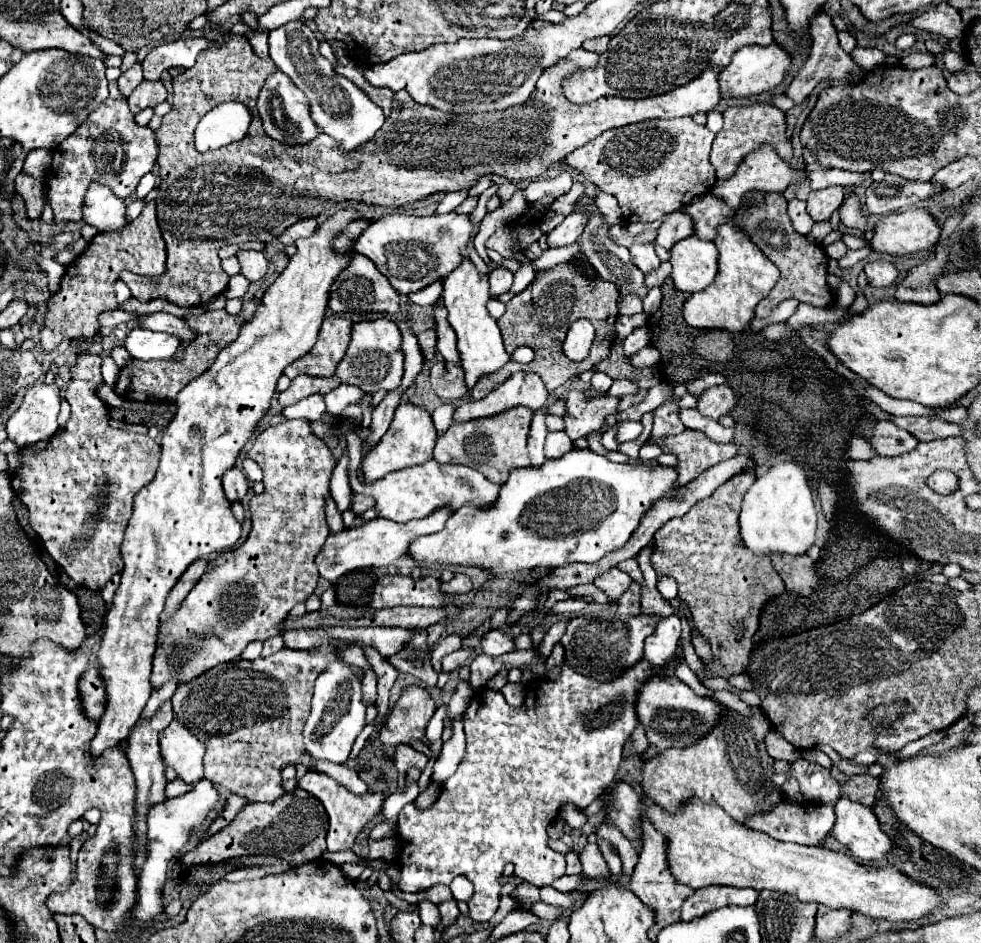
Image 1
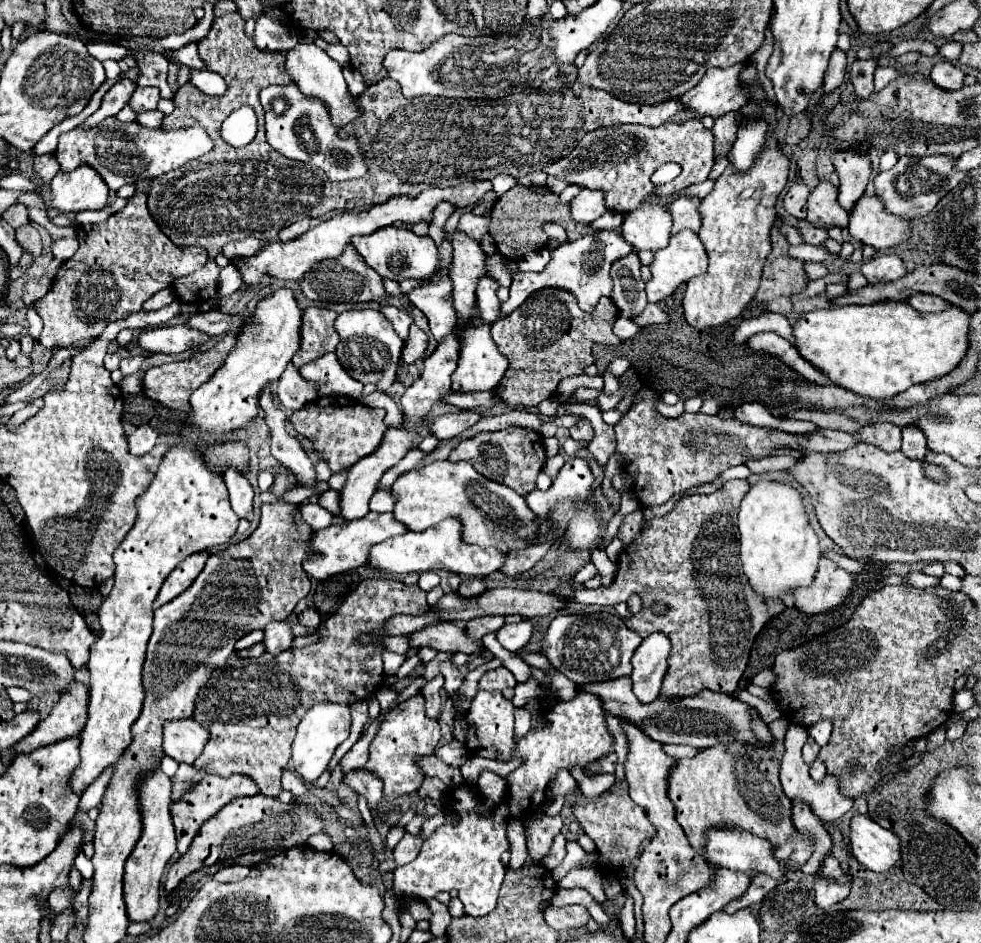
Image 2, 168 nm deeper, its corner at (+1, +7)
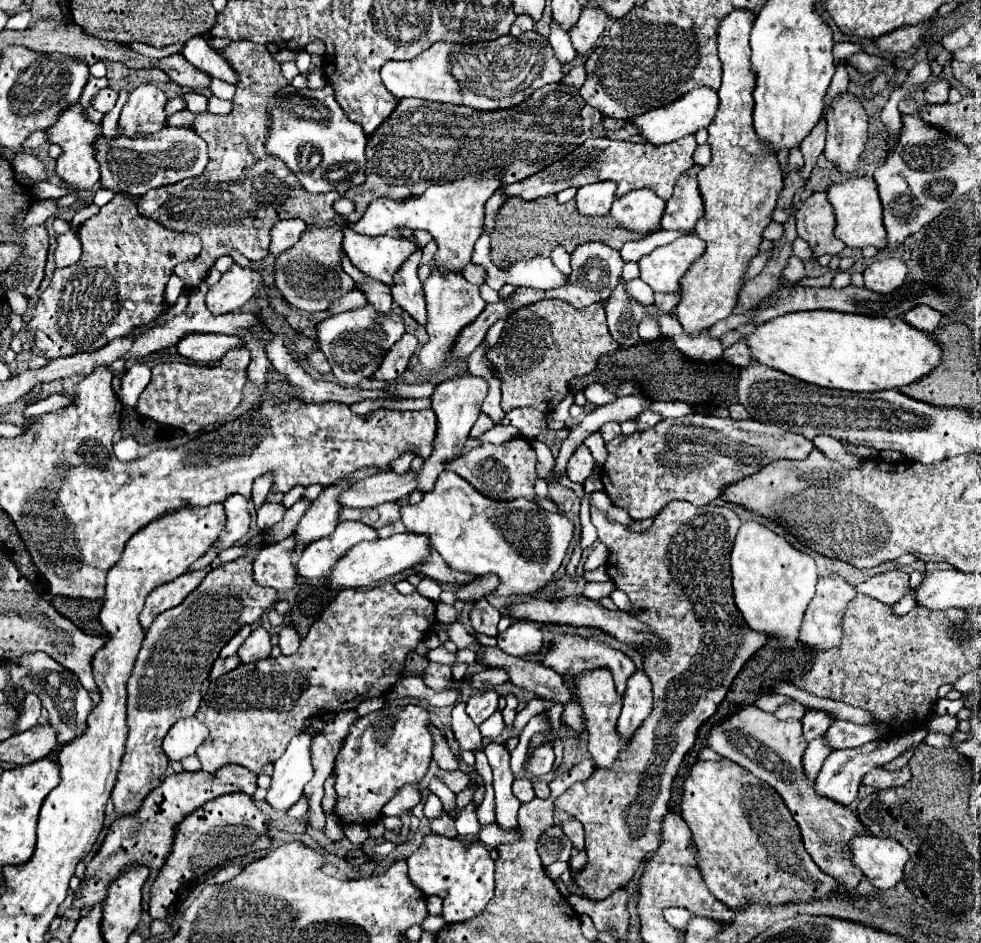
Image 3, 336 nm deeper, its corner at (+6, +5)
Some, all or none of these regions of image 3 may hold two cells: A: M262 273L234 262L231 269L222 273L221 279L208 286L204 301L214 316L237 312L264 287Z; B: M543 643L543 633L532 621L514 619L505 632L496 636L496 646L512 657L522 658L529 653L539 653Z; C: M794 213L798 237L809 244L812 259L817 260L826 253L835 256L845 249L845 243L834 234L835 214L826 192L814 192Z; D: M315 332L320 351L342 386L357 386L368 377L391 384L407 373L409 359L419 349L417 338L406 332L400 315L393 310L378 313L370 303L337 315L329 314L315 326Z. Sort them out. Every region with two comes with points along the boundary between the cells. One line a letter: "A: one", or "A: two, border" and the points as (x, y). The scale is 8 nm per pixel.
A: one
B: one
C: one
D: two, border (406, 332), (384, 354), (383, 359), (376, 367), (372, 376)

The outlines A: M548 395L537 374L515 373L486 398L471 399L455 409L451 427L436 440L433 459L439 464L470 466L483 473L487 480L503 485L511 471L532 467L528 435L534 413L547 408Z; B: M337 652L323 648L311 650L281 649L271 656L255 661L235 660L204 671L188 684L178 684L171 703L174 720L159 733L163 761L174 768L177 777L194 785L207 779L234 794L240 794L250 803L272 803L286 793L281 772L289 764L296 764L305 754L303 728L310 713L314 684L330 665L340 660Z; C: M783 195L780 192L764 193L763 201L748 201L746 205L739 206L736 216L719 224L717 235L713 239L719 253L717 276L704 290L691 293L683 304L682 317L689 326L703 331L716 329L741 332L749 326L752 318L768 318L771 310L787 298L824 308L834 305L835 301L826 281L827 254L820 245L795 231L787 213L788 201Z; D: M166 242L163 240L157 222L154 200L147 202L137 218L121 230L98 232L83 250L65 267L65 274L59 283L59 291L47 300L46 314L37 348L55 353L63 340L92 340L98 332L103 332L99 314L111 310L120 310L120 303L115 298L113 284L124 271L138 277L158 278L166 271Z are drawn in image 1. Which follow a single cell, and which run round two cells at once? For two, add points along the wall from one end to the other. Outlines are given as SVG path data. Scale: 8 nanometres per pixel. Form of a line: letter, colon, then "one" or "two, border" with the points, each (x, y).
A: two, border (533, 413), (529, 408), (518, 406), (496, 416), (461, 423), (452, 421)
B: two, border (174, 719), (184, 725), (204, 746), (205, 753), (202, 758), (204, 778)
C: two, border (736, 215), (735, 222), (779, 272), (778, 278), (770, 291), (756, 304), (754, 316)
D: one

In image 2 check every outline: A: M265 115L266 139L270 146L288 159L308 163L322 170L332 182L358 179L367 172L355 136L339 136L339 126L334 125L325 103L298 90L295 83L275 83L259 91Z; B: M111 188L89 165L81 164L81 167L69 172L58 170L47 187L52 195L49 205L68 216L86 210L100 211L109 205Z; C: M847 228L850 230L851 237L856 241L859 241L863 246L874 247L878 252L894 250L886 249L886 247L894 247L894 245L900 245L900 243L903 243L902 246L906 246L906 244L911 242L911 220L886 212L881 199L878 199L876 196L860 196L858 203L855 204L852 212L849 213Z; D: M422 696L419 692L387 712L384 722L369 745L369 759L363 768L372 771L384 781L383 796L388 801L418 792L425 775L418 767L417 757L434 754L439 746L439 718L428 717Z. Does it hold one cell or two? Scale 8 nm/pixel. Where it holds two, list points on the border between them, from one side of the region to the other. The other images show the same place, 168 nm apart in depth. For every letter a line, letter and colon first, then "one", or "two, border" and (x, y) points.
A: one
B: one
C: one
D: one

